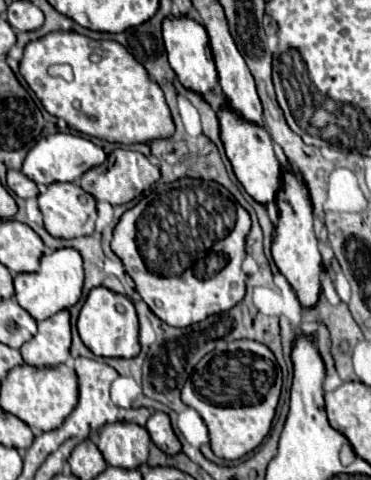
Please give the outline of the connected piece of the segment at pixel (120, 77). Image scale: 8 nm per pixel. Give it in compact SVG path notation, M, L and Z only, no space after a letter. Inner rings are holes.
M73 31L49 33L25 45L19 73L49 115L65 119L71 129L89 137L131 145L171 137L175 131L161 87L117 41L93 43L91 38ZM66 63L73 67L73 73L66 73ZM47 69L53 69L53 77L49 77ZM75 101L79 101L81 109L73 105Z

